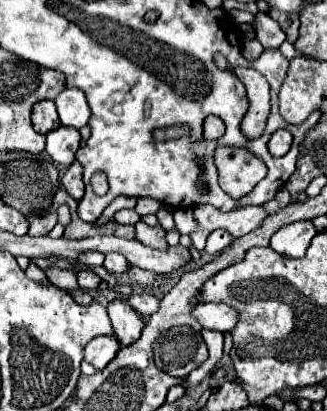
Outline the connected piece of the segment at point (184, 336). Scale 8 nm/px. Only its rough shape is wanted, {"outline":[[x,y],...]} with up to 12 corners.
{"outline":[[173,327],[153,343],[165,373],[185,377],[207,359],[191,327]]}

